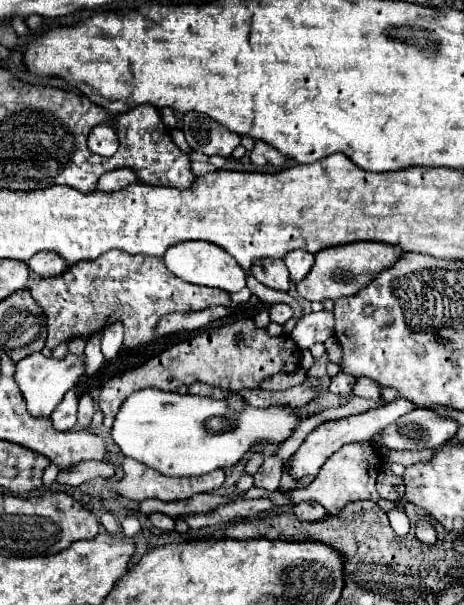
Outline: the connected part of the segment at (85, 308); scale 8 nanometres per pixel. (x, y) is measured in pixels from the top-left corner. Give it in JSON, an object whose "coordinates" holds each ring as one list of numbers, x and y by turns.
{"coordinates":[[110,250,96,260,74,264,60,276,38,278,32,282,30,292,48,318,46,346,50,350,62,340,72,340,74,336,90,338,94,332,114,322,124,324,124,348,132,348,154,340,156,324,166,312,204,310,208,308,208,302,220,306,230,300,224,290,180,280,166,268,162,258,132,256,120,250]]}

